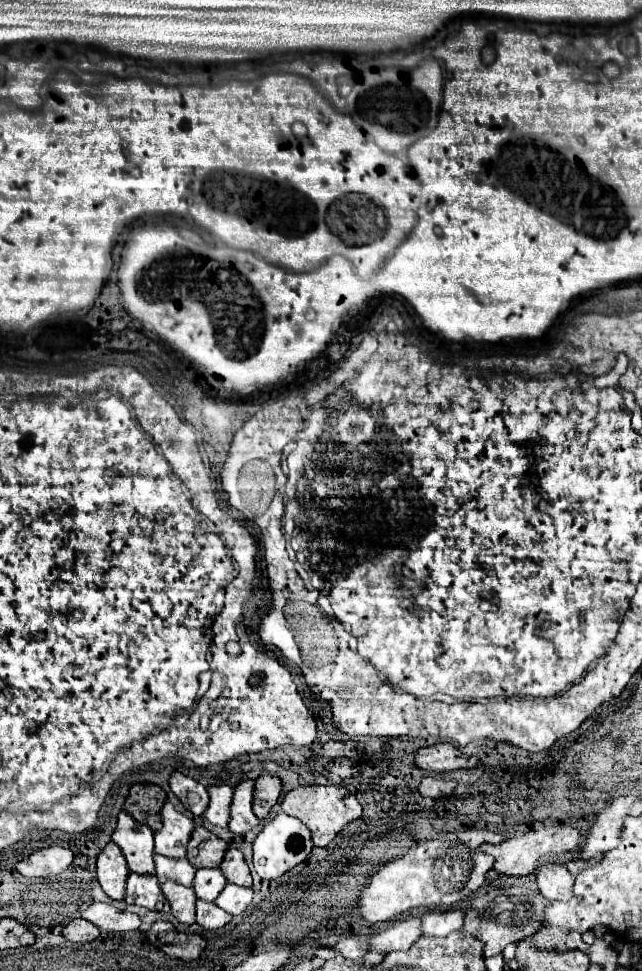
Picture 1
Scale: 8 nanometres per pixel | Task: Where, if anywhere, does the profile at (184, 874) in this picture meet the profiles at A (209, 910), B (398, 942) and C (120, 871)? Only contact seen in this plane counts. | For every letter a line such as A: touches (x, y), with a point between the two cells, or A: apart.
A: apart
B: apart
C: apart

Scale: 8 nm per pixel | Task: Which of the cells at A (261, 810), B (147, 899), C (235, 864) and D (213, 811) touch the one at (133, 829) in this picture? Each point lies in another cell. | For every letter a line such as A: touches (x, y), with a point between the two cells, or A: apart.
A: apart
B: touches (141, 873)
C: apart
D: apart

